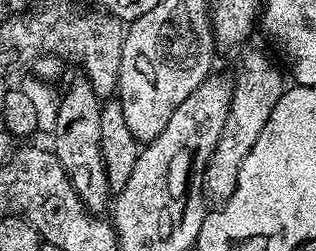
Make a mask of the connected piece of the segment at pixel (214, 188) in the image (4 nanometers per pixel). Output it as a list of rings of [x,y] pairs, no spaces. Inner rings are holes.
[[[248,52],[240,60],[240,73],[232,84],[232,101],[230,114],[226,118],[226,126],[222,130],[222,138],[218,138],[218,146],[208,159],[204,169],[204,192],[212,195],[216,202],[223,202],[234,194],[234,186],[238,182],[238,170],[242,170],[242,162],[246,162],[246,154],[258,142],[258,134],[262,134],[262,126],[274,114],[274,106],[278,106],[278,98],[286,90],[284,76],[260,52]]]

